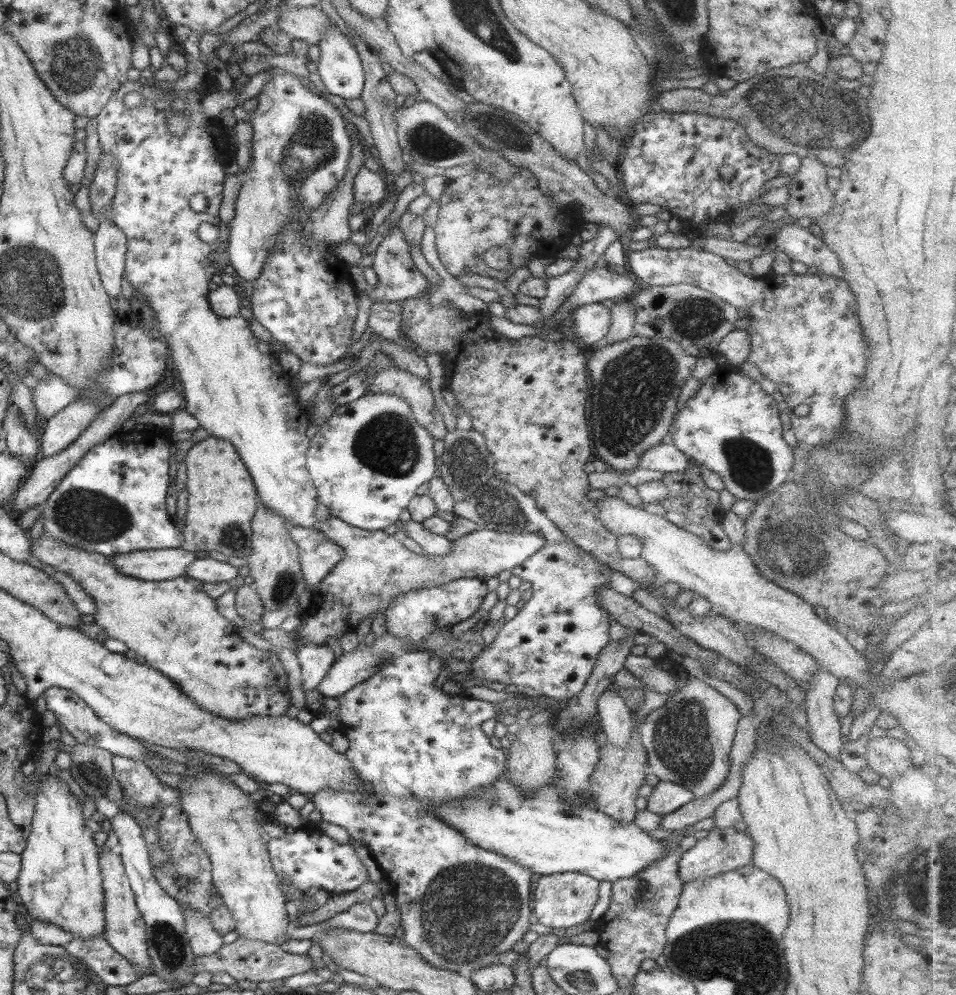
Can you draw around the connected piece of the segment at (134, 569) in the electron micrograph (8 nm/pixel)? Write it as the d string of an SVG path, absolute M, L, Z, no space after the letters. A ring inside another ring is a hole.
M179 548L138 550L112 557L113 564L125 575L160 582L187 575L187 568L197 559L193 552Z

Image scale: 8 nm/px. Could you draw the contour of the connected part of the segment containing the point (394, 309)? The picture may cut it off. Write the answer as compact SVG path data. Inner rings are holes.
M402 301L399 302L374 302L370 309L368 325L374 334L392 342L398 338L402 319Z

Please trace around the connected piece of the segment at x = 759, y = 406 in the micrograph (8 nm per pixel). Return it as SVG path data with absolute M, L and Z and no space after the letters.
M734 365L718 366L712 375L702 379L697 393L677 411L672 430L673 444L690 458L691 462L704 464L706 468L719 474L725 488L736 497L736 500L753 500L757 503L790 480L795 458L793 448L782 438L778 404L772 395L762 391L760 382L742 375Z

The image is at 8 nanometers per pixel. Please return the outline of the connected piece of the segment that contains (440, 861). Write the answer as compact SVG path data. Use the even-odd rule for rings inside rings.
M408 650L400 655L391 658L376 674L367 678L364 682L357 684L348 690L342 696L338 697L339 702L339 724L340 731L346 736L350 744L348 750L344 753L346 760L350 761L352 770L362 780L362 791L358 794L364 795L364 802L360 800L362 806L342 806L342 791L333 789L324 789L316 795L310 797L314 803L314 808L320 812L322 821L335 824L346 828L346 832L354 841L367 842L371 856L381 869L384 880L388 882L392 894L395 896L397 906L401 914L401 926L404 928L402 942L409 947L416 949L426 962L433 967L448 969L458 974L464 975L470 979L473 970L482 968L498 962L498 954L501 952L512 951L512 946L519 940L522 940L523 934L528 932L528 926L531 924L528 917L530 916L530 886L532 880L532 870L528 870L521 864L516 864L508 860L501 854L496 854L491 850L474 846L464 838L459 830L454 830L444 823L444 820L438 819L434 810L440 808L444 802L454 800L454 798L465 797L466 795L480 794L486 792L488 786L492 786L500 776L504 775L507 766L507 754L504 749L498 750L492 746L490 738L482 731L483 722L490 718L499 718L500 711L492 703L484 700L472 699L468 696L447 695L434 685L436 678L442 672L443 660L439 656L434 656L425 651Z

